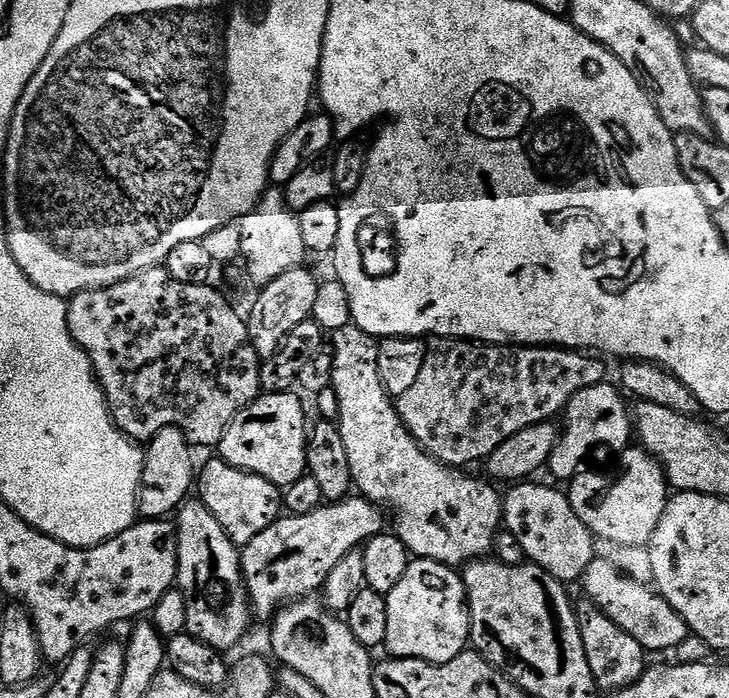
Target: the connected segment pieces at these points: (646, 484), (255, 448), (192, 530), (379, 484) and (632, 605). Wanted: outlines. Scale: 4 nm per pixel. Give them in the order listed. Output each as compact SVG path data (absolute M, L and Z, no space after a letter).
M639 446L625 448L623 452L619 453L619 460L620 465L613 472L584 470L573 476L567 485L566 495L574 506L574 514L578 514L578 518L582 518L582 522L591 530L593 537L618 542L622 546L647 546L650 538L654 538L654 530L670 499L670 489L668 480L664 477L664 467Z
M295 391L269 392L248 404L230 422L218 445L219 459L243 472L258 474L283 490L308 472L306 450L310 420L304 417L304 404Z
M189 498L184 501L174 520L178 534L178 570L176 571L176 584L186 598L187 631L198 637L204 644L211 648L225 650L232 648L248 632L248 623L253 623L254 613L248 602L248 591L244 585L244 571L240 569L241 549L218 526L218 518L210 514L199 498Z
M354 323L342 326L330 336L330 386L337 395L336 420L342 434L342 443L346 446L346 458L350 461L350 474L355 491L390 516L392 512L393 518L396 519L394 535L407 546L413 557L449 566L464 566L487 557L491 553L488 551L491 550L492 543L496 540L496 531L501 531L504 519L501 493L496 493L487 479L475 480L474 477L467 476L467 471L440 464L433 456L421 450L397 414L393 397L389 396L382 386L382 378L378 378L377 343L377 337L366 334L366 330Z
M594 559L590 566L586 566L582 577L584 584L583 595L591 600L614 626L626 630L634 642L644 647L645 653L668 652L671 653L690 634L686 622L666 602L663 596L657 594L649 585L634 582L634 578L626 578L610 562Z

